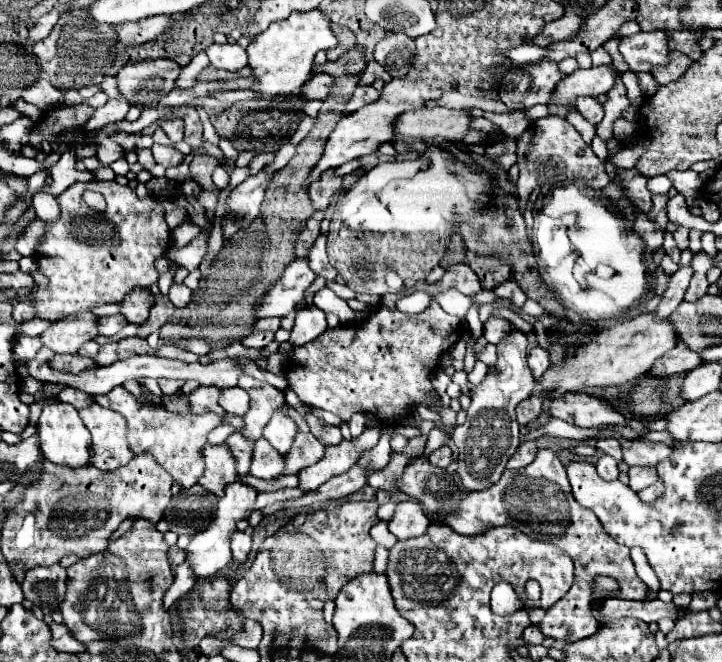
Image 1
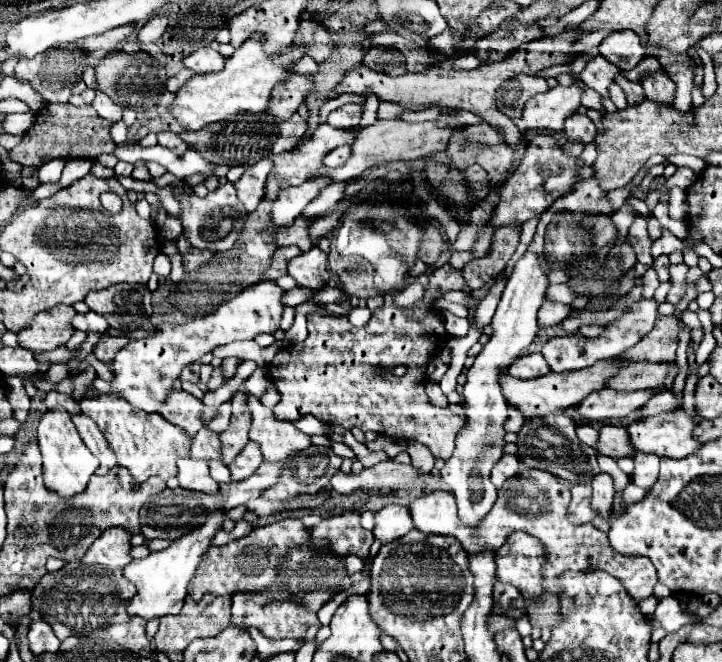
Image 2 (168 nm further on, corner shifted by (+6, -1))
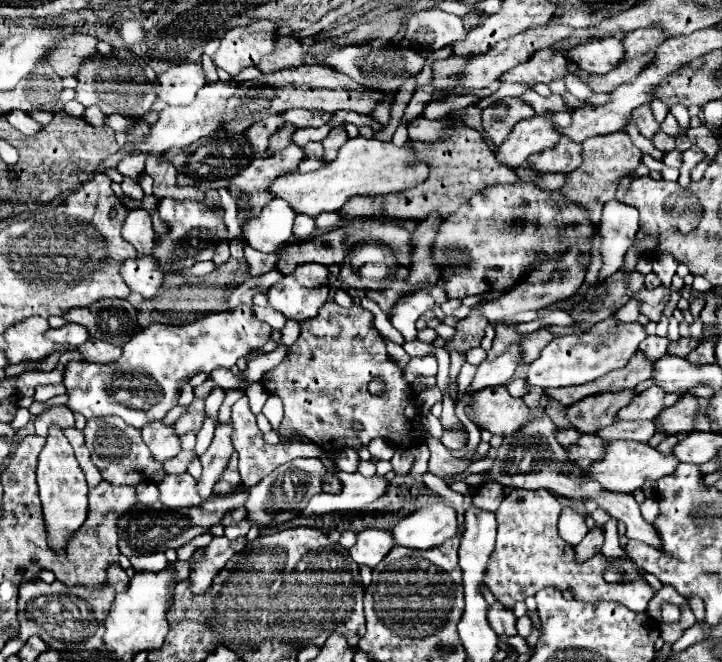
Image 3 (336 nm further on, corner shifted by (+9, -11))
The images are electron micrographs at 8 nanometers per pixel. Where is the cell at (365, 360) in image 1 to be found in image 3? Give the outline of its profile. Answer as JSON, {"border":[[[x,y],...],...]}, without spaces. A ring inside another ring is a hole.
{"border":[[[327,302],[319,310],[317,318],[301,324],[301,334],[299,334],[297,342],[287,348],[283,362],[275,370],[271,370],[263,376],[265,390],[269,394],[277,394],[285,406],[285,418],[281,422],[281,432],[303,434],[311,442],[315,442],[317,446],[321,446],[323,450],[329,450],[329,452],[345,448],[345,446],[353,448],[353,450],[357,446],[369,446],[369,442],[377,436],[397,444],[399,448],[407,448],[409,442],[413,442],[419,436],[425,436],[427,446],[431,450],[431,460],[429,460],[429,472],[431,474],[435,474],[439,478],[453,478],[453,476],[465,472],[467,466],[471,464],[469,460],[455,460],[449,454],[449,450],[441,444],[441,440],[435,440],[435,438],[425,434],[423,424],[419,422],[417,398],[413,396],[411,386],[403,379],[402,369],[393,360],[389,360],[386,344],[381,340],[379,332],[373,328],[371,318],[373,318],[373,314],[361,306],[341,308],[335,302]],[[375,378],[385,382],[385,390],[381,392],[381,396],[369,396],[367,384]],[[355,418],[363,424],[361,444],[359,444],[357,434],[351,428],[351,422]]]}

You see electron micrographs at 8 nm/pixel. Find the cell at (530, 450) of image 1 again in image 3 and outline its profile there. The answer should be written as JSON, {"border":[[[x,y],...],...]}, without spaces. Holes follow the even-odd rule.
{"border":[[[485,484],[479,494],[473,498],[473,506],[485,512],[495,512],[503,500],[503,488],[499,484]]]}

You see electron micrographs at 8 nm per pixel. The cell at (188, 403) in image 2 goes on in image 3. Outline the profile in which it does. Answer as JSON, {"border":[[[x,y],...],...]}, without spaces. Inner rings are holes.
{"border":[[[155,420],[143,428],[143,442],[151,448],[155,460],[169,460],[177,456],[181,450],[179,438],[173,434],[173,426],[165,426],[163,422]]]}

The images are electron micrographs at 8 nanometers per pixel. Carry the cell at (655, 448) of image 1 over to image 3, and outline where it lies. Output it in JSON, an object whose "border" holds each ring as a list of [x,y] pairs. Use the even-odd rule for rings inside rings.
{"border":[[[581,434],[579,440],[571,448],[567,448],[567,460],[585,470],[591,466],[591,462],[599,460],[603,452],[605,440],[601,440],[597,434]]]}

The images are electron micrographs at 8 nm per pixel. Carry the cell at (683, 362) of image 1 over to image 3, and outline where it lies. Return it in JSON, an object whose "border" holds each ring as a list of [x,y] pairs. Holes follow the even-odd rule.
{"border":[[[603,392],[597,396],[583,398],[567,408],[567,418],[571,426],[581,434],[595,434],[599,428],[615,422],[615,412],[627,406],[633,392]]]}

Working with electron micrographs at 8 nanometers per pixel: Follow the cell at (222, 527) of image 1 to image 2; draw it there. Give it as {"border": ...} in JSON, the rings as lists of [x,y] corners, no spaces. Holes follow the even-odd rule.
{"border":[[[214,510],[214,514],[208,514],[206,522],[182,538],[174,540],[166,550],[152,552],[144,560],[132,560],[124,568],[124,578],[128,578],[136,588],[138,594],[130,600],[128,604],[128,614],[142,616],[146,620],[154,616],[164,616],[164,614],[180,614],[184,598],[188,596],[188,584],[196,576],[196,570],[200,562],[206,560],[206,552],[216,536],[218,530],[222,530],[222,522],[226,518],[226,510]]]}

